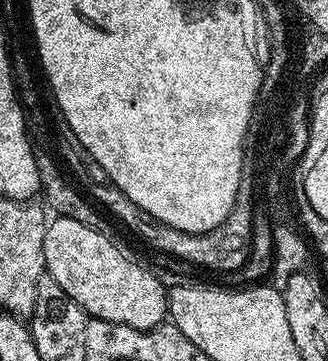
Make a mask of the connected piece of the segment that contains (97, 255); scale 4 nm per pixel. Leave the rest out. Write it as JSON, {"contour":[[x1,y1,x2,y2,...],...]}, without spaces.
{"contour":[[53,218,48,223,44,238,44,265,46,274,86,313,102,321,149,331,165,322,168,314,168,291,161,276,147,271,128,255,123,255,100,229,82,225,77,219]]}

